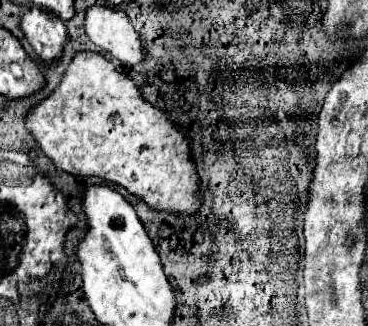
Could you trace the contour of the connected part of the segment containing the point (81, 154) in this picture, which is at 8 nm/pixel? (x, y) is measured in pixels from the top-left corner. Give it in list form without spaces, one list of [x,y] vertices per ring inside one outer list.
[[[74,53],[70,69],[66,69],[60,85],[46,99],[32,107],[32,111],[24,119],[24,125],[32,133],[44,155],[52,159],[52,163],[60,171],[80,177],[100,177],[104,181],[116,183],[156,209],[166,209],[174,213],[196,213],[200,207],[200,199],[196,193],[198,175],[188,157],[188,141],[166,115],[162,115],[156,107],[148,105],[140,97],[134,81],[130,81],[100,53]]]

